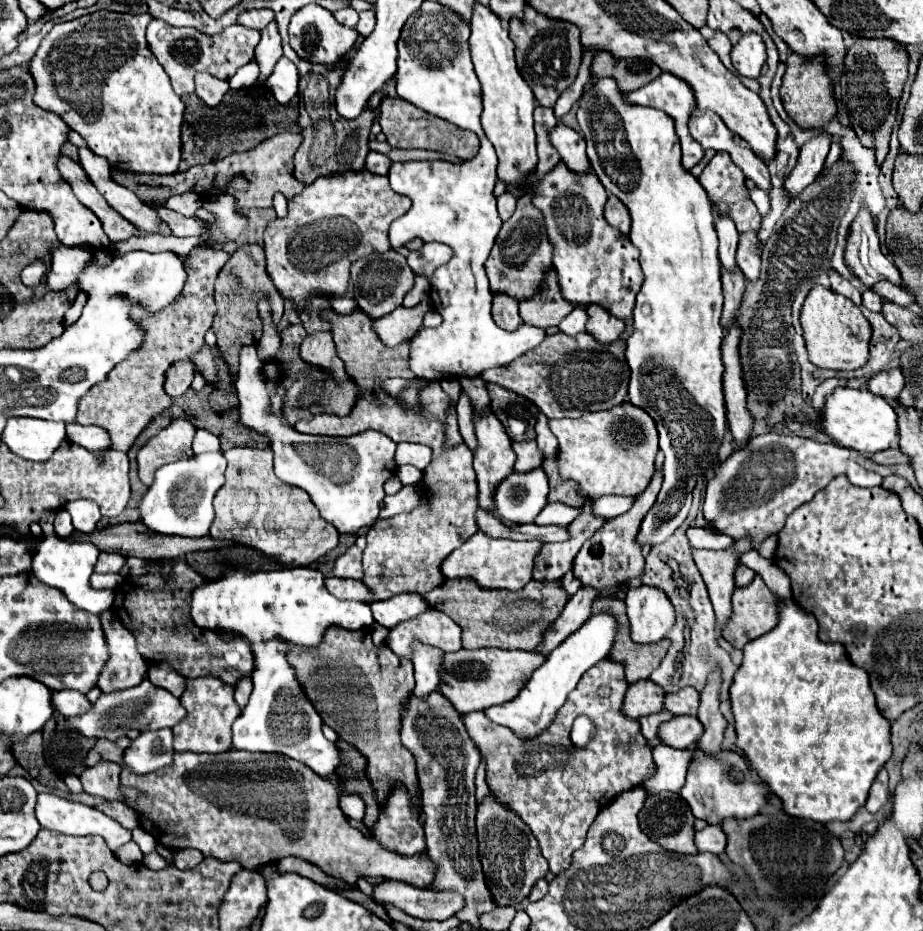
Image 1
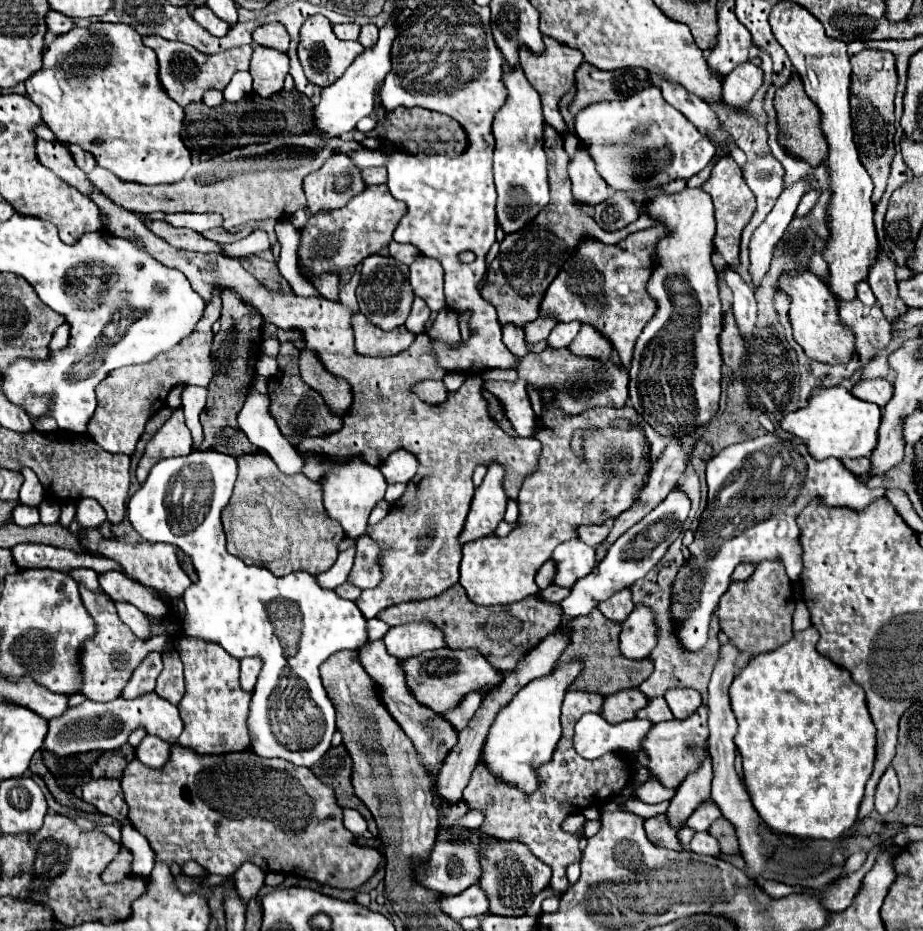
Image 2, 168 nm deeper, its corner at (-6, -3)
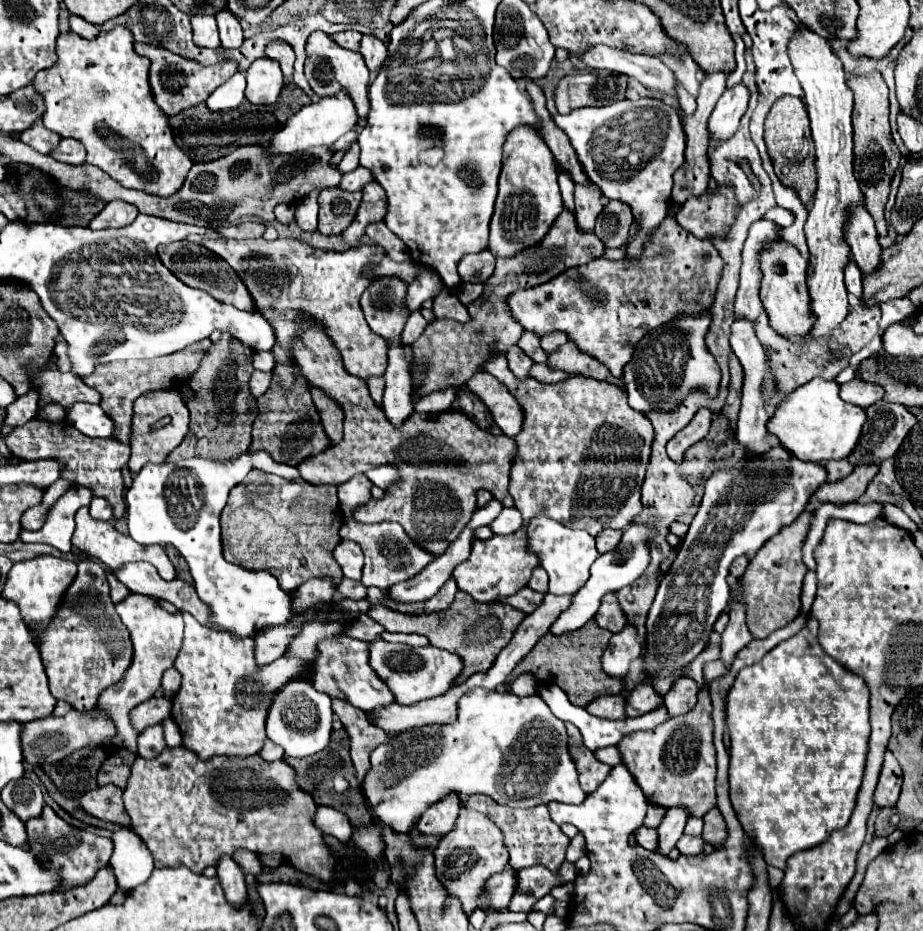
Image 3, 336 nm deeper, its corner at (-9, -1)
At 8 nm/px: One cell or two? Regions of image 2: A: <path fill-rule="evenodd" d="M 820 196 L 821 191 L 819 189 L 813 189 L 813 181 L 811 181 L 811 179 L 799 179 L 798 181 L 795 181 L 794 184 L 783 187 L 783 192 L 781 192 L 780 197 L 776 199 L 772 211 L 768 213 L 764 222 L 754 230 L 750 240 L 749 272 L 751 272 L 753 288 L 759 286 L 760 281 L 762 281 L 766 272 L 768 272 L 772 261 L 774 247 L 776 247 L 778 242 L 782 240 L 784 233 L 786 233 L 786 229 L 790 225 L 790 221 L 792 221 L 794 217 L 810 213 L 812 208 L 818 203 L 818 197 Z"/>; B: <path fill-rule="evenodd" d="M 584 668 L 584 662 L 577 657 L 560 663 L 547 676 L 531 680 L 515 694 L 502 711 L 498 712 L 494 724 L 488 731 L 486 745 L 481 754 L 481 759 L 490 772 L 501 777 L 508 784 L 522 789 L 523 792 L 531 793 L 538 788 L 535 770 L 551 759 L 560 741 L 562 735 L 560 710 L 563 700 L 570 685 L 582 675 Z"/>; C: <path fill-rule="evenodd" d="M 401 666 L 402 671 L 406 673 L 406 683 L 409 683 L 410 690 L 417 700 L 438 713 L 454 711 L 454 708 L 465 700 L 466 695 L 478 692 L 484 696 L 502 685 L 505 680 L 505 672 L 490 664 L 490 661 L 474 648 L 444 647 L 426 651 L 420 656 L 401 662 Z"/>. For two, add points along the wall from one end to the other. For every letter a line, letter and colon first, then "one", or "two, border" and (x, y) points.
A: two, border (812, 189), (799, 201), (794, 212), (795, 216)
B: one
C: one

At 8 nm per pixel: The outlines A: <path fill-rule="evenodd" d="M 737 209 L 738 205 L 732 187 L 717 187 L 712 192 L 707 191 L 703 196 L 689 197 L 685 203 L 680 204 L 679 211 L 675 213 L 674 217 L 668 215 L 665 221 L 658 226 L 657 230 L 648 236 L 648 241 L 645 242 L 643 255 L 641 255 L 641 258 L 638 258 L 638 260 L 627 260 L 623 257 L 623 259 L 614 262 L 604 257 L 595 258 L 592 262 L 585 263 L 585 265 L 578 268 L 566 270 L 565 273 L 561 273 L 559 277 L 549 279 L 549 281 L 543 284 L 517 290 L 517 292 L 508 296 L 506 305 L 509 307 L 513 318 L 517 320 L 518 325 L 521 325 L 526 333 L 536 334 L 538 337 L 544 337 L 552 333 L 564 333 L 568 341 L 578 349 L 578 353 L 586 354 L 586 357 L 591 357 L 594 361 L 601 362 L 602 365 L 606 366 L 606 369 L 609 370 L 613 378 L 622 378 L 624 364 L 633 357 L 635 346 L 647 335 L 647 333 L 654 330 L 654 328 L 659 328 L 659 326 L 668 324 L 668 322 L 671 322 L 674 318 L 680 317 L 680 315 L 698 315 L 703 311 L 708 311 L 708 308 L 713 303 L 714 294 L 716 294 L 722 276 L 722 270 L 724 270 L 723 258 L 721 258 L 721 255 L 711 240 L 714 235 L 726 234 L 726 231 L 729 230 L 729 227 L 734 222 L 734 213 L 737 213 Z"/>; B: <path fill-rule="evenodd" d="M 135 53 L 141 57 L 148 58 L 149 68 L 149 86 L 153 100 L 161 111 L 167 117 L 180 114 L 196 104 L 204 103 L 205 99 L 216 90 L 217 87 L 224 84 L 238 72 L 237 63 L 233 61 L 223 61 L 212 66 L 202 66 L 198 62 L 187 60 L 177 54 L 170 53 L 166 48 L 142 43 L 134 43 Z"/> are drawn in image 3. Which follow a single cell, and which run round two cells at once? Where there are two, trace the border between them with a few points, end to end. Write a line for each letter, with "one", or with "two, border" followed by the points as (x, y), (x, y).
A: two, border (674, 216), (678, 224), (697, 237), (708, 237), (711, 239)
B: one

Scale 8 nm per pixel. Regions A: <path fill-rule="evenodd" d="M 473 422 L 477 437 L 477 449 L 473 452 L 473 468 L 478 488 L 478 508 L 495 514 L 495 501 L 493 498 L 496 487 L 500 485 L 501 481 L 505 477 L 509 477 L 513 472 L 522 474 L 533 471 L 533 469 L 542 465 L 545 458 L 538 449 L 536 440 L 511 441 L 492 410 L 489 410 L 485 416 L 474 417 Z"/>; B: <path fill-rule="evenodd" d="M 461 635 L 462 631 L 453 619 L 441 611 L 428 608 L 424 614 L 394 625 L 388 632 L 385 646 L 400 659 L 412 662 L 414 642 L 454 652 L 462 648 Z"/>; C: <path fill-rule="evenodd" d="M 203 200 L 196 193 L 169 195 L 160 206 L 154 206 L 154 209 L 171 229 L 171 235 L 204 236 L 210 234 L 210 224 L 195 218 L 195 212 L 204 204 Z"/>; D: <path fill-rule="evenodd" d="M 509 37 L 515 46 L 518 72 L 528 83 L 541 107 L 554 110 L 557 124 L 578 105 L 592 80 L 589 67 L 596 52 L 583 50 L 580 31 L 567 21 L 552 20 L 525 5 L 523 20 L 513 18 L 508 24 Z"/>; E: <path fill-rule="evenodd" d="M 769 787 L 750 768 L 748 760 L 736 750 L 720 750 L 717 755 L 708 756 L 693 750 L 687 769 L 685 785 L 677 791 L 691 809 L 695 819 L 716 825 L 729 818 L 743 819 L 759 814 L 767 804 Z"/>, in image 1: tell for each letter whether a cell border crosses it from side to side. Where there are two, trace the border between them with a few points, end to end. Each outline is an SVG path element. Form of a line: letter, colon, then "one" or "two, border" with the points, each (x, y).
A: two, border (513, 442), (510, 446), (515, 455), (513, 471)
B: one
C: two, border (162, 202), (166, 207), (185, 216), (194, 217)
D: two, border (583, 50), (574, 80), (557, 97), (552, 108)
E: one

